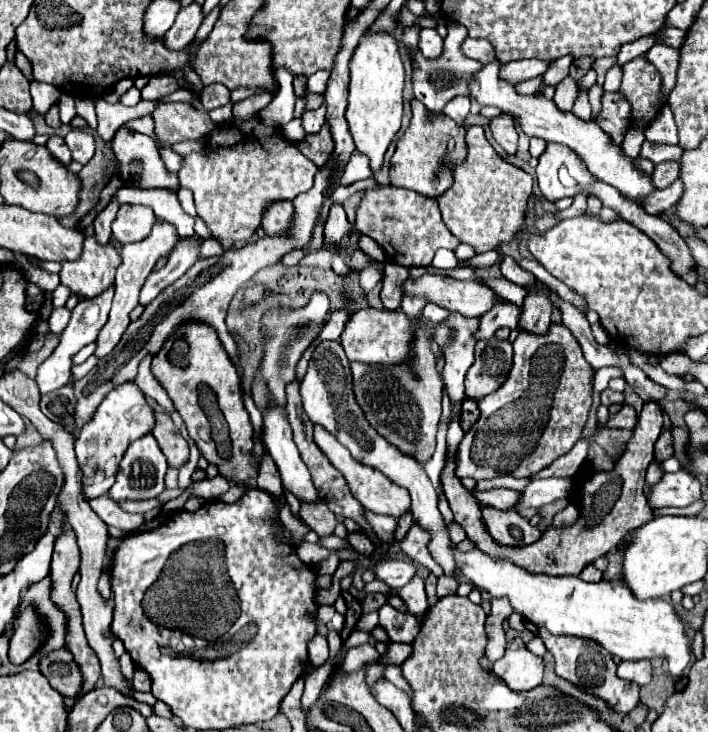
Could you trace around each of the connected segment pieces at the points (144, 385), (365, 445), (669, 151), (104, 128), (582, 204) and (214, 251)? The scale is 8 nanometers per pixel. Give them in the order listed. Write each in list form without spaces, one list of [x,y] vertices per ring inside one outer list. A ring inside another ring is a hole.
[[[154,355],[144,357],[144,361],[142,361],[140,367],[138,367],[138,377],[136,377],[136,381],[138,381],[140,389],[146,393],[146,397],[152,397],[158,405],[164,405],[168,411],[174,411],[172,399],[168,397],[168,393],[164,391],[164,387],[160,385],[160,381],[156,381],[156,377],[152,377],[152,369],[150,369],[152,359],[154,359]]]
[[[322,341],[308,363],[306,377],[300,385],[300,395],[302,395],[302,405],[306,415],[310,417],[312,423],[320,423],[326,427],[336,439],[352,453],[352,457],[364,465],[370,465],[384,473],[390,481],[394,481],[400,487],[406,487],[412,495],[412,517],[414,523],[420,525],[422,529],[428,529],[432,533],[432,541],[428,541],[428,551],[432,553],[432,559],[444,569],[444,575],[456,579],[456,561],[452,561],[452,541],[448,533],[444,533],[444,519],[442,513],[438,511],[438,495],[424,471],[424,465],[420,465],[414,457],[400,453],[394,445],[390,445],[384,437],[380,437],[370,423],[364,419],[364,413],[356,405],[354,391],[352,391],[352,375],[350,375],[350,365],[344,355],[344,349],[338,341]]]
[[[644,141],[640,155],[644,159],[650,159],[652,163],[662,163],[662,161],[680,159],[682,157],[682,149],[678,145],[658,145],[658,143]]]
[[[96,99],[94,105],[96,105],[96,115],[98,115],[98,135],[104,139],[104,141],[110,141],[110,137],[114,135],[114,131],[132,121],[132,119],[142,119],[146,115],[152,115],[152,111],[160,105],[162,101],[140,101],[138,105],[134,107],[124,107],[120,103],[112,105],[104,99]]]
[[[578,193],[573,197],[573,203],[570,207],[565,210],[560,211],[557,217],[560,220],[572,218],[579,216],[587,208],[587,195],[586,193]]]
[[[206,239],[202,245],[202,251],[200,251],[202,257],[212,257],[212,255],[220,255],[220,253],[224,253],[224,249],[220,249],[220,241],[216,241],[216,239]]]

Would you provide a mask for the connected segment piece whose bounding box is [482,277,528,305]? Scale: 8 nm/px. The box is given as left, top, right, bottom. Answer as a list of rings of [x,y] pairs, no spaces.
[[[482,279],[484,281],[484,285],[488,285],[490,289],[494,289],[496,291],[496,295],[500,295],[502,299],[508,299],[510,303],[514,303],[514,305],[522,305],[522,301],[524,301],[524,297],[526,297],[526,289],[524,287],[520,287],[520,285],[516,285],[516,283],[512,283],[512,281],[508,281],[508,279]]]

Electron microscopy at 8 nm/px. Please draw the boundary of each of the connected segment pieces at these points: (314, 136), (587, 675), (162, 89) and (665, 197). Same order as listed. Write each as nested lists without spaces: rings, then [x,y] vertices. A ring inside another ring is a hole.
[[[328,123],[322,125],[322,129],[318,133],[308,133],[302,141],[290,141],[296,149],[300,149],[308,159],[312,159],[316,163],[316,167],[322,167],[328,157],[332,155],[332,133],[328,129]]]
[[[538,629],[538,637],[544,641],[546,649],[556,659],[556,675],[572,681],[578,687],[584,687],[586,691],[590,691],[598,697],[602,697],[616,711],[630,713],[636,707],[638,685],[616,677],[616,663],[614,663],[612,655],[602,645],[596,645],[596,641],[588,641],[588,639],[580,639],[580,637],[552,637],[546,629]]]
[[[154,75],[150,83],[142,89],[142,99],[162,99],[180,88],[180,84],[170,75]]]
[[[676,179],[670,187],[654,191],[654,193],[652,193],[652,197],[648,197],[648,199],[644,201],[644,205],[642,205],[642,207],[644,207],[648,213],[658,215],[658,213],[662,213],[662,211],[672,209],[672,207],[680,201],[682,193],[684,193],[684,183],[682,183],[680,179]]]

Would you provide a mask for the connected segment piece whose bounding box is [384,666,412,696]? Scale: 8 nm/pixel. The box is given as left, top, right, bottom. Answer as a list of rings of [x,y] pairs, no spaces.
[[[387,666],[386,671],[384,673],[384,677],[389,682],[406,692],[409,696],[412,695],[411,688],[408,682],[402,676],[401,669],[399,666]]]

